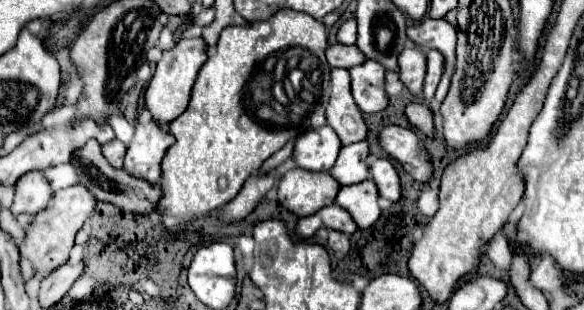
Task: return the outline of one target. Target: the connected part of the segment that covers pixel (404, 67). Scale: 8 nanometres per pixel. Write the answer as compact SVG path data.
M418 47L404 49L398 57L400 65L400 79L402 83L416 95L422 95L424 79L426 79L426 53Z

